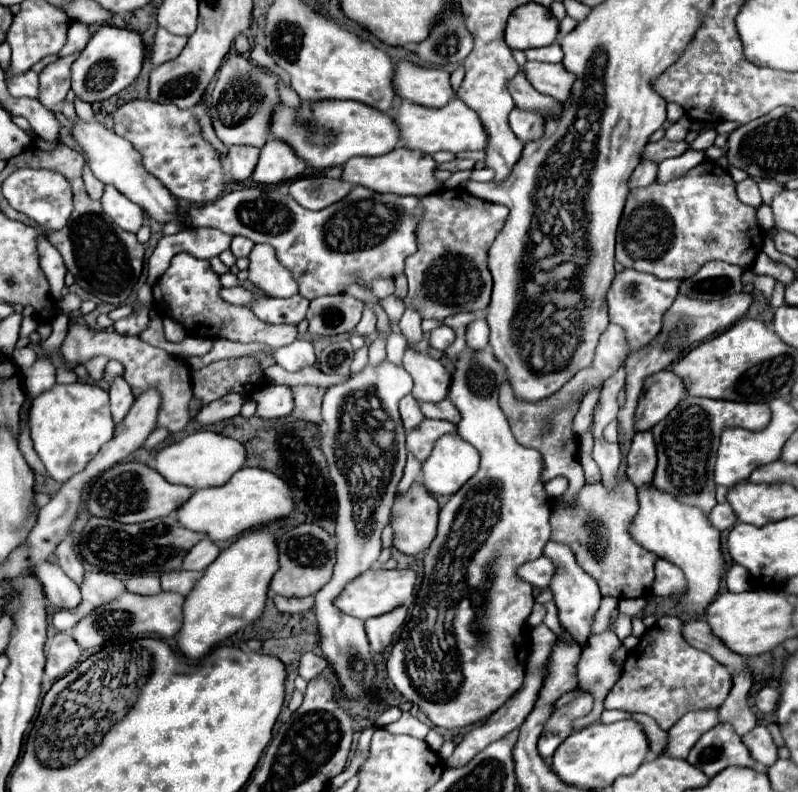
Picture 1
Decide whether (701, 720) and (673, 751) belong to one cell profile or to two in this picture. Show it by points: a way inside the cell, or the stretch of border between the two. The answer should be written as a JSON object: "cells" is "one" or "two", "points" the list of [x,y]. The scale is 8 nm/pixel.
{"cells":"one","points":[[673,735]]}

